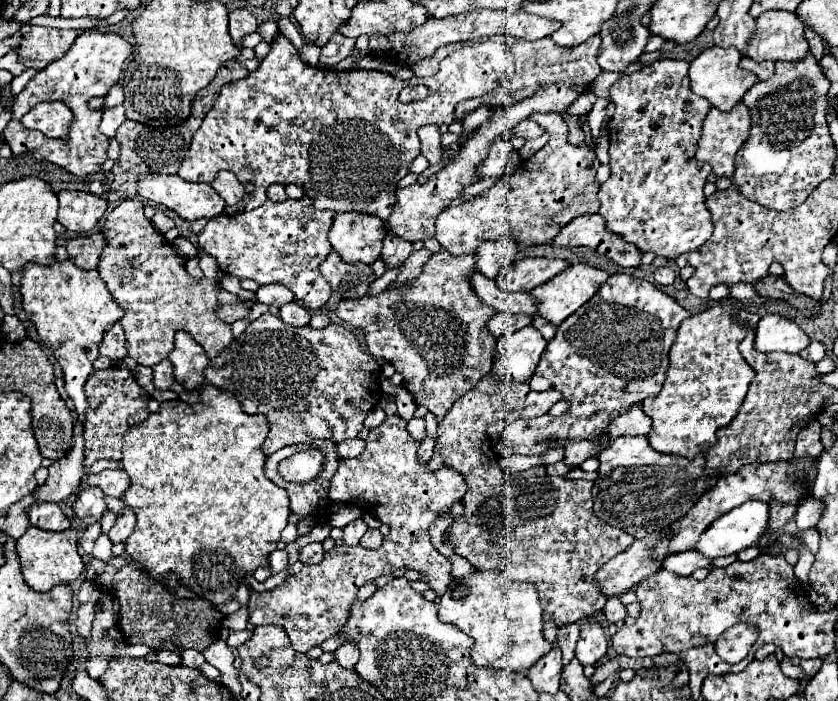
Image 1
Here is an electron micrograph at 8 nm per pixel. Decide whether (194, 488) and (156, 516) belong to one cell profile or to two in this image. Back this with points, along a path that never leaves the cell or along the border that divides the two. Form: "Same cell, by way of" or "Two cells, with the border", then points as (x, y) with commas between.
Same cell, by way of (175, 502)

